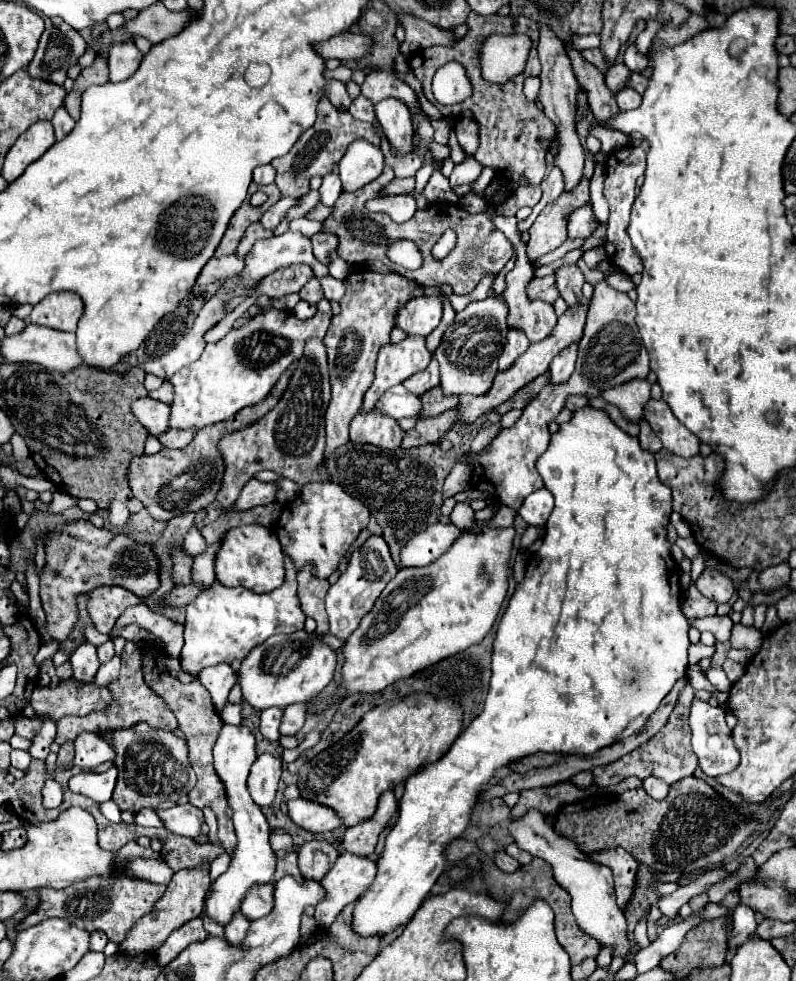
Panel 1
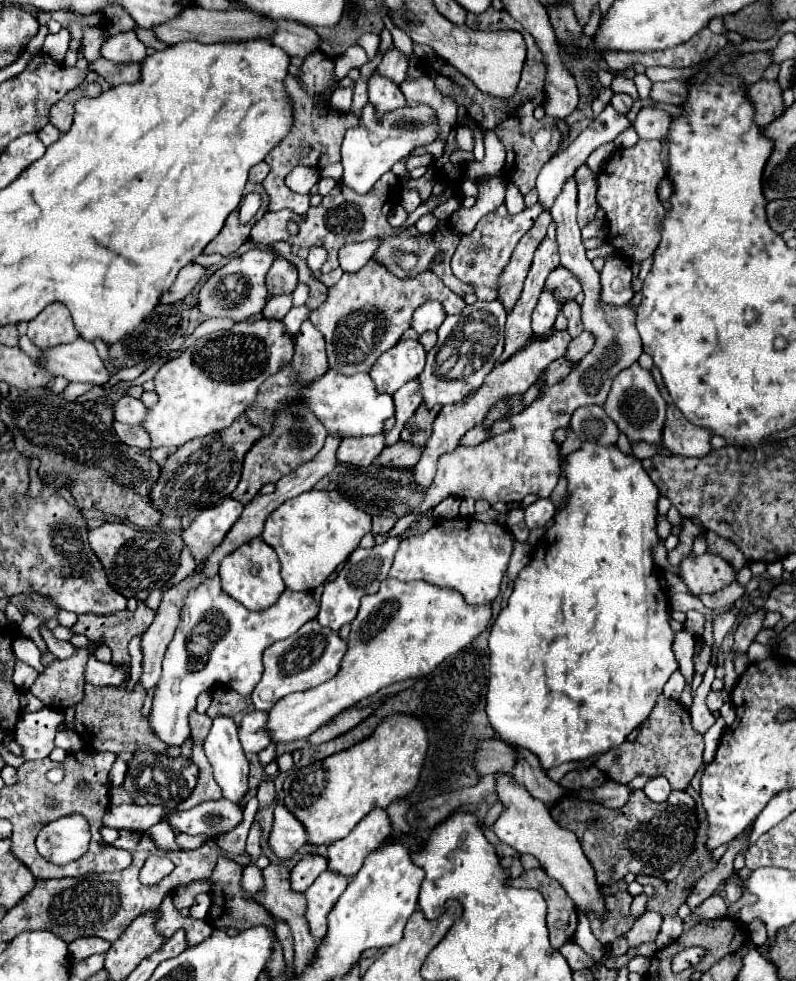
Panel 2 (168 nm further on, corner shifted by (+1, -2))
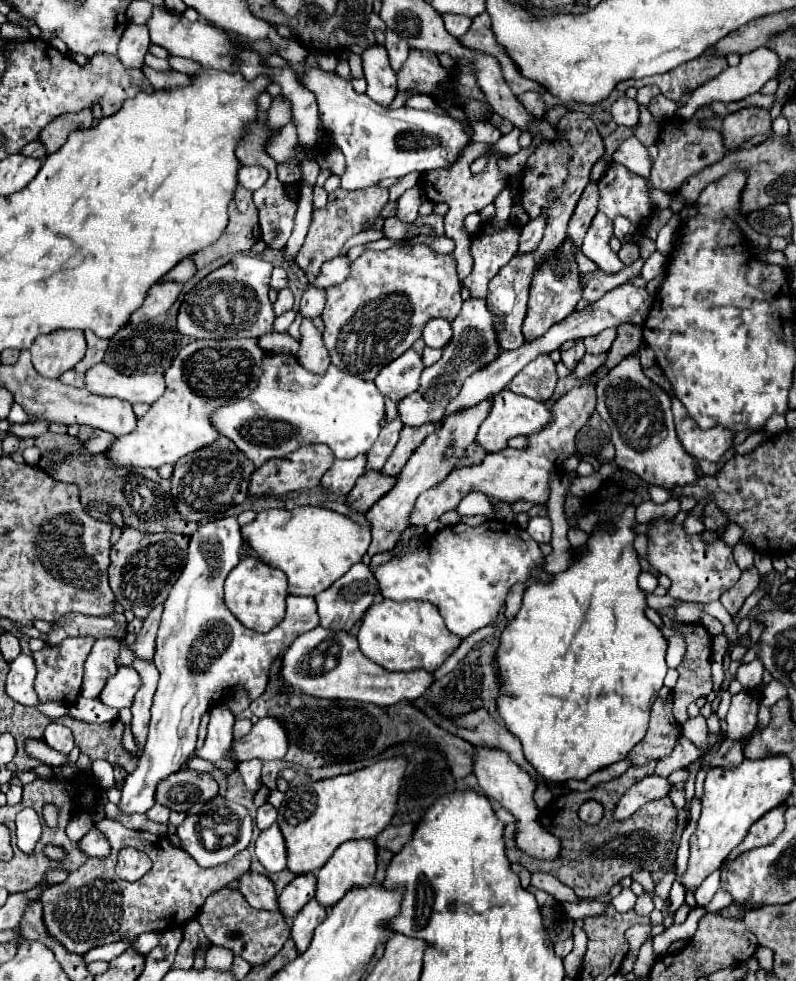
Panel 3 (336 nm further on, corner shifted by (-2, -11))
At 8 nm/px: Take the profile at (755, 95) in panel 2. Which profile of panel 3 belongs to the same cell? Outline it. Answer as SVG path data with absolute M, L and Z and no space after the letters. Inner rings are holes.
M744 108L740 112L728 114L724 118L724 144L726 148L738 148L746 140L752 140L756 134L770 134L772 118L766 108Z

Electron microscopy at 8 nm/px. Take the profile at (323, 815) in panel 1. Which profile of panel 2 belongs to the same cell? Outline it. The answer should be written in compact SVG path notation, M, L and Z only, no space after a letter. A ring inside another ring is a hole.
M277 805L273 813L273 827L269 833L269 849L279 857L279 859L291 859L297 849L305 843L305 833L303 825L287 813L285 805Z

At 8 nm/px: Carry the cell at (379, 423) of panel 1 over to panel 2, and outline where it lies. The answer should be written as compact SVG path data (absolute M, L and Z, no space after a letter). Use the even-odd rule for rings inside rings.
M383 433L373 437L353 437L341 441L337 449L337 463L349 463L355 467L369 467L373 459L383 451Z

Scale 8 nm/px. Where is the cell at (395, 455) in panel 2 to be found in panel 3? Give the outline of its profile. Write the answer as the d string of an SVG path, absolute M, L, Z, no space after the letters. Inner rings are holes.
M368 470L348 494L350 502L354 502L352 508L358 512L366 512L378 498L382 498L382 494L386 494L386 490L390 490L390 486L394 486L396 478L398 476L388 476L380 470Z

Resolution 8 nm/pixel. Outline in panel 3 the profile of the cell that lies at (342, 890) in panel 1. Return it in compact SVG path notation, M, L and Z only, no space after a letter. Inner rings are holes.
M312 898L292 920L292 938L296 942L298 952L304 952L310 946L310 938L314 936L314 928L328 916L328 908L322 906L316 898Z

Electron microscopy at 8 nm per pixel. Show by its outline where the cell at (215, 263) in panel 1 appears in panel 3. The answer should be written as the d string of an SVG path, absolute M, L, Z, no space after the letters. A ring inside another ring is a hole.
M158 282L156 286L150 288L144 304L132 314L132 324L140 324L144 320L166 314L178 300L180 292L182 292L180 282Z

